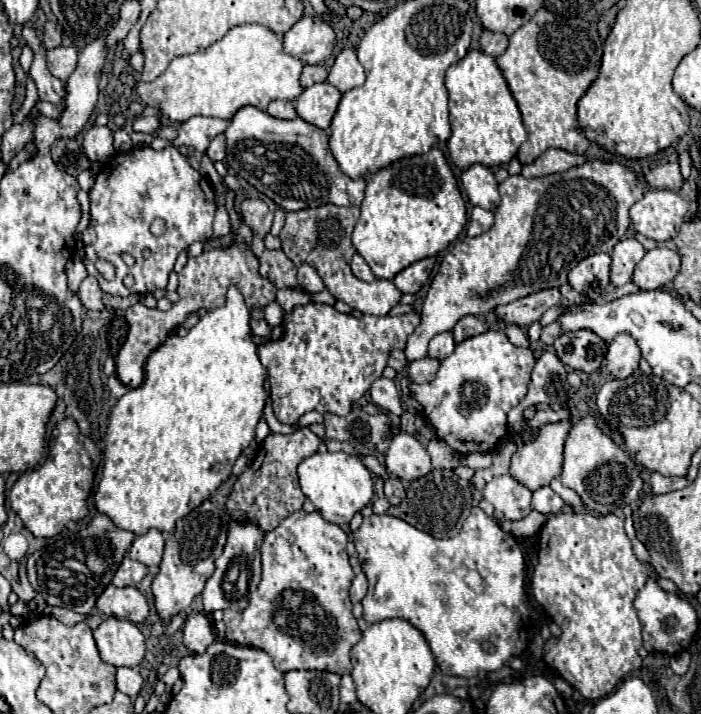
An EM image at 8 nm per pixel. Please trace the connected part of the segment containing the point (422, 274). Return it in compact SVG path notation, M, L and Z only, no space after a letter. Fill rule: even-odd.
M434 258L418 260L418 262L410 264L408 268L404 268L402 272L398 272L392 282L402 294L416 294L422 288L422 284L428 282L434 264L436 264Z

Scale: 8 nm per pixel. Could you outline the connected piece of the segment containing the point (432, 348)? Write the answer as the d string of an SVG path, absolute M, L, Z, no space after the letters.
M440 332L436 334L430 344L428 344L428 356L434 360L444 360L446 356L450 356L454 352L454 338L452 332Z

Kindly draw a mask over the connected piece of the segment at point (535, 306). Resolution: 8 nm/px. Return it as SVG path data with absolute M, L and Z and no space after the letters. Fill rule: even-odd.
M548 288L548 290L540 290L536 294L524 296L520 300L514 300L506 306L498 306L494 310L496 318L504 320L506 324L516 324L520 328L528 328L530 324L538 322L542 318L542 314L560 304L560 290L558 288Z

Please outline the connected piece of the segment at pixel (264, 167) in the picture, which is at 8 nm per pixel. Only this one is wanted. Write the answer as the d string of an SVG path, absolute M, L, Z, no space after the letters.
M244 106L234 114L226 130L226 142L228 166L284 210L316 208L322 204L360 206L364 200L366 180L348 178L328 148L328 134L302 118L280 120L254 106Z

